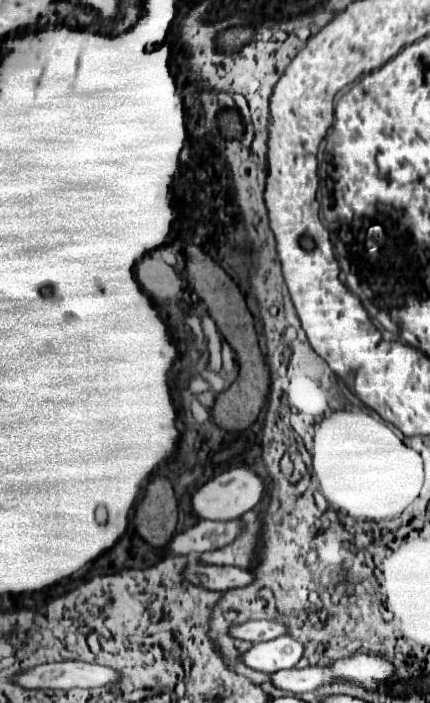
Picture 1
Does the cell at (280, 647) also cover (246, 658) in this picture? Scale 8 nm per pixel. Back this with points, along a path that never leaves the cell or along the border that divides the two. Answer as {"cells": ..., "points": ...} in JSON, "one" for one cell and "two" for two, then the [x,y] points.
{"cells":"one","points":[[263,653]]}

